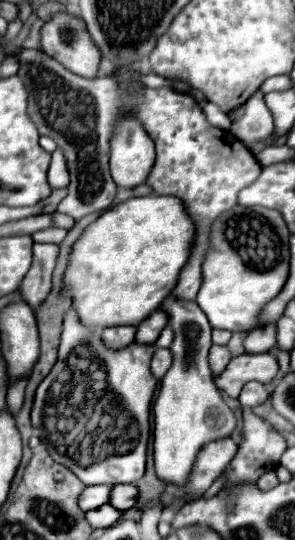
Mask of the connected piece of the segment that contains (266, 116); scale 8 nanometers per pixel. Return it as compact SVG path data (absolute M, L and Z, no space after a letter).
M258 90L246 102L246 114L232 124L232 136L236 136L248 150L256 142L270 142L274 136L272 114L264 104L264 94Z

